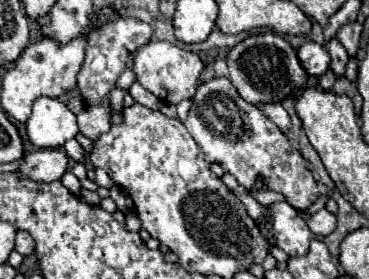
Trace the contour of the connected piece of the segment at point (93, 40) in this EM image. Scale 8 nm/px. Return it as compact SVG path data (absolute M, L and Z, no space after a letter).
M120 16L100 28L90 28L84 38L86 38L86 46L84 46L84 62L82 62L82 68L78 72L78 90L80 90L80 96L84 100L86 106L94 106L94 104L100 104L108 98L110 90L116 88L116 80L118 76L126 70L126 58L130 52L138 50L140 46L148 44L150 42L150 34L152 34L152 28L144 22L138 22L134 18L126 18L126 16Z

